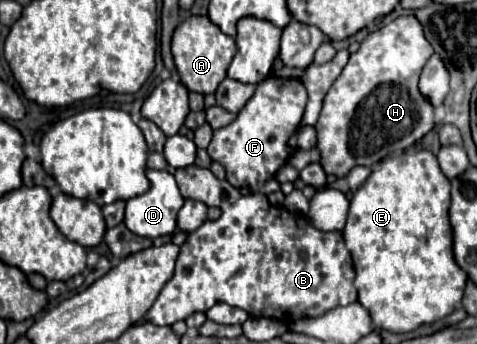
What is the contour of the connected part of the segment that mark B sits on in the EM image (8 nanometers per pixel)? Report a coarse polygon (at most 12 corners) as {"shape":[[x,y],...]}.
{"shape":[[246,194],[188,234],[142,322],[356,300],[342,232]]}

